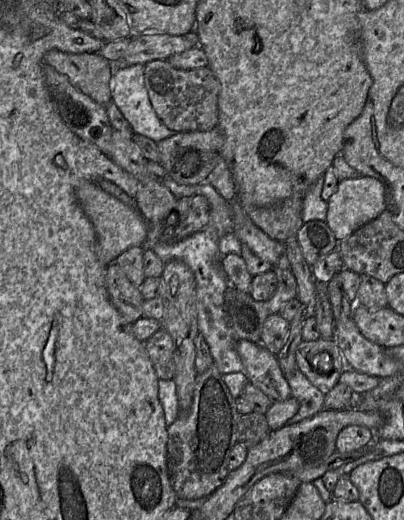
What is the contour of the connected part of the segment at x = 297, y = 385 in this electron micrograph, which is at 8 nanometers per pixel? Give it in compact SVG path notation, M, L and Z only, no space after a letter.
M300 371L285 374L292 397L299 402L297 413L284 425L291 425L307 419L324 408L325 393L317 389Z

